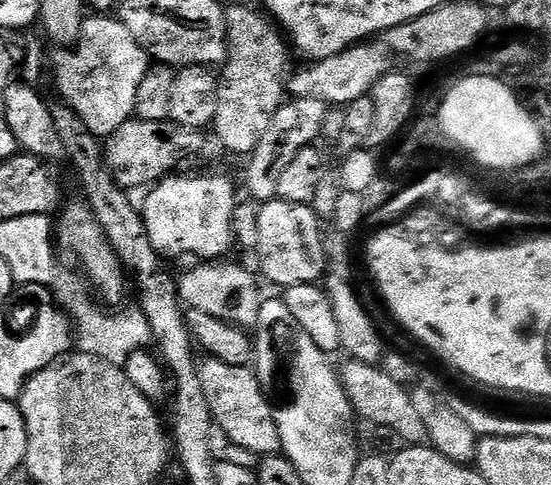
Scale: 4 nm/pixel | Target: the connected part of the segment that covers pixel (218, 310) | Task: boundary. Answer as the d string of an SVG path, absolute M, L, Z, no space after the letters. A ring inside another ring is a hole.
M231 260L205 261L203 264L196 264L193 270L188 270L178 278L180 301L189 311L196 314L214 316L223 322L230 322L237 328L255 328L258 324L258 312L262 301L260 286L256 283L257 275L248 271L242 264L235 264Z

